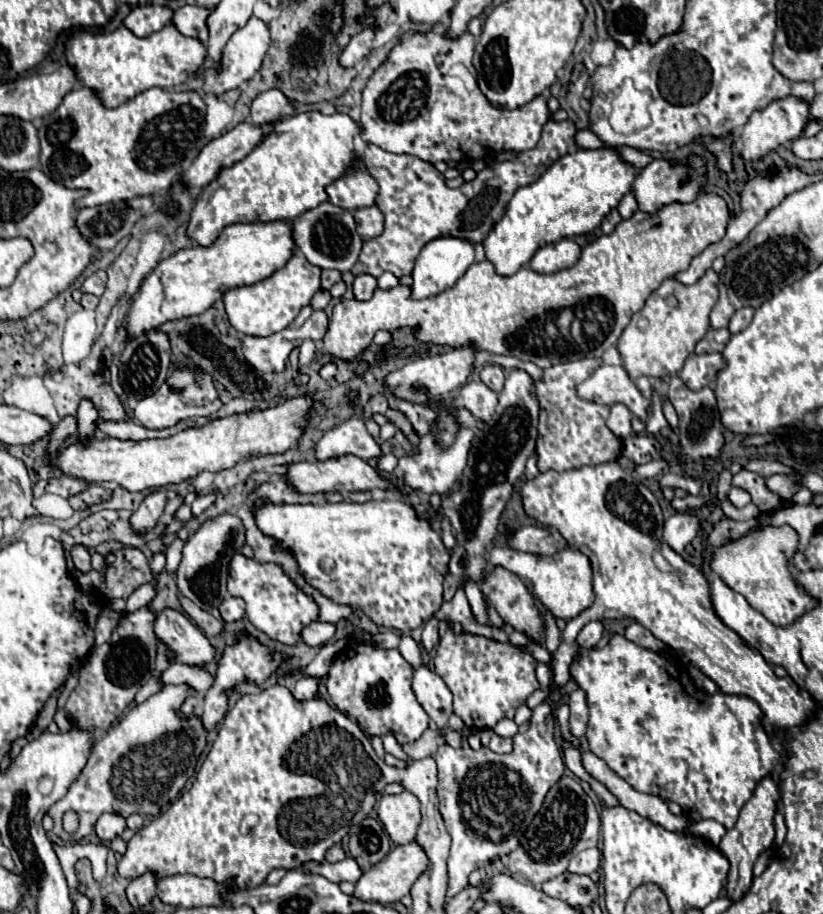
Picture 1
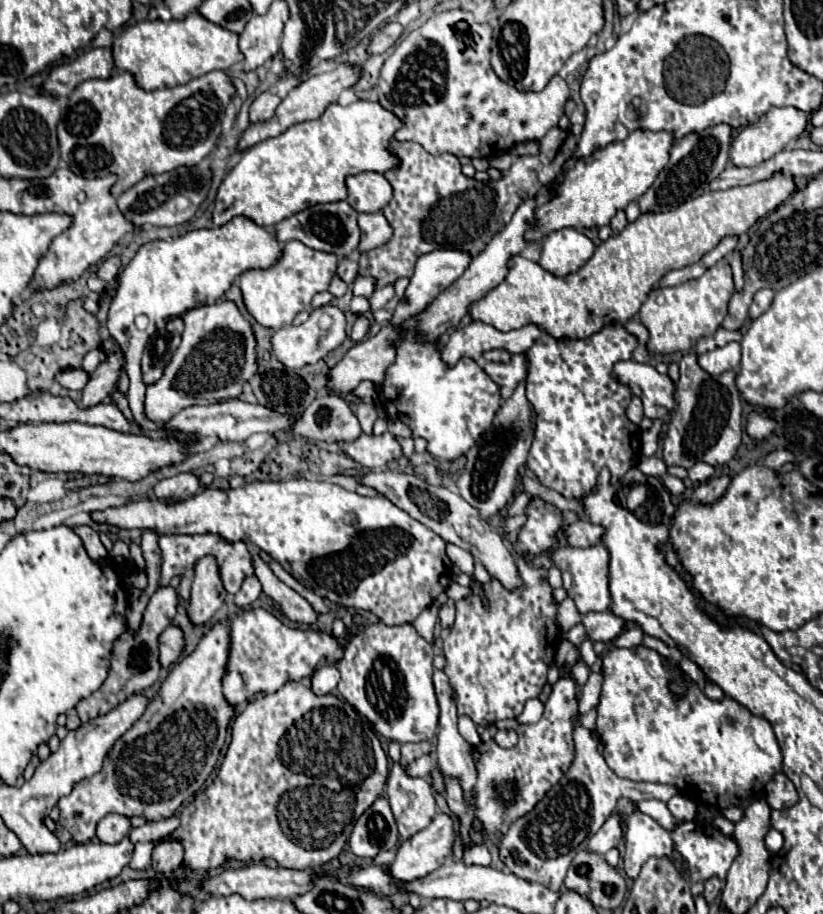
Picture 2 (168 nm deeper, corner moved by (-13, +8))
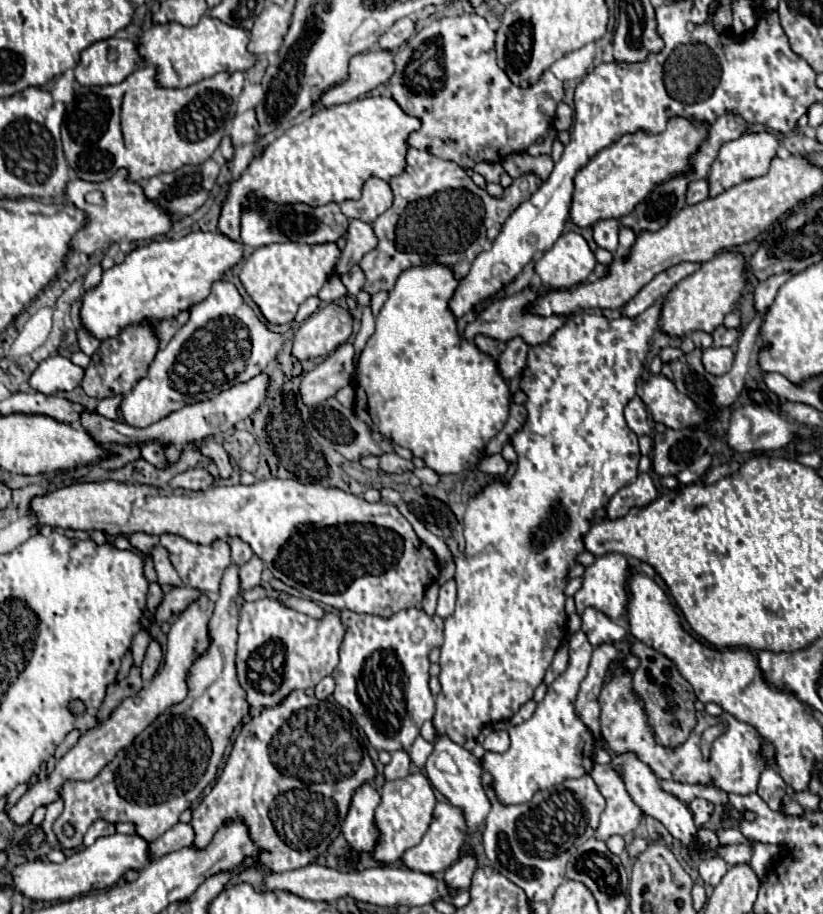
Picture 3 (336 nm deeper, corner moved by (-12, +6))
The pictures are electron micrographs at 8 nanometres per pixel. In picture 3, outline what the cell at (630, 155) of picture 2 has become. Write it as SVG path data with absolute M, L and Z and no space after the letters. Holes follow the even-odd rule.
M671 118L667 130L661 134L637 132L619 138L577 172L569 220L579 228L589 228L605 218L623 218L645 200L653 186L673 174L681 174L681 170L689 166L689 154L693 154L697 142L705 138L705 130L709 130L709 126L697 126L697 122L689 122L687 118Z

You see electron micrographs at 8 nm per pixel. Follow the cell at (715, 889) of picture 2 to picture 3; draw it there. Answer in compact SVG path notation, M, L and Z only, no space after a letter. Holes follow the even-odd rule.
M709 858L709 862L705 862L705 860L699 862L699 874L701 874L703 882L709 886L717 886L727 870L729 870L729 866L725 866L725 862L721 862L721 858Z

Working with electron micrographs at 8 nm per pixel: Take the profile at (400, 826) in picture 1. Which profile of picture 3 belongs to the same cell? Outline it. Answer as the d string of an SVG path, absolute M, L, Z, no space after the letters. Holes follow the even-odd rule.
M421 772L409 774L403 780L385 782L385 786L381 790L381 804L375 814L377 828L381 830L381 846L377 846L377 850L373 852L375 860L387 862L387 864L395 862L403 856L405 850L419 844L433 820L435 804L437 804L437 800L433 794L433 786Z

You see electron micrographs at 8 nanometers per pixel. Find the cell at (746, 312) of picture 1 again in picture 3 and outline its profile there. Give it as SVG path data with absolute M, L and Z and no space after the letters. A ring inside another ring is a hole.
M779 274L777 278L769 278L765 282L761 282L755 292L753 292L753 298L755 298L755 310L759 314L765 314L769 310L769 306L773 304L779 288L789 280L791 274Z

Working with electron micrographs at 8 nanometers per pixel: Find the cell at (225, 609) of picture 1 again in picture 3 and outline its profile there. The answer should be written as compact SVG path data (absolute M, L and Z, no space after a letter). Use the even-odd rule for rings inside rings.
M253 556L245 566L239 568L241 590L251 590L255 586L261 586L261 572L263 572L263 562L257 556Z

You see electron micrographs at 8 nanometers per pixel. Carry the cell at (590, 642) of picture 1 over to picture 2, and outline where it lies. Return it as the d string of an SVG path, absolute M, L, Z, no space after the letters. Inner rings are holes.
M588 612L582 616L586 634L594 642L610 642L624 630L624 620L612 612Z

